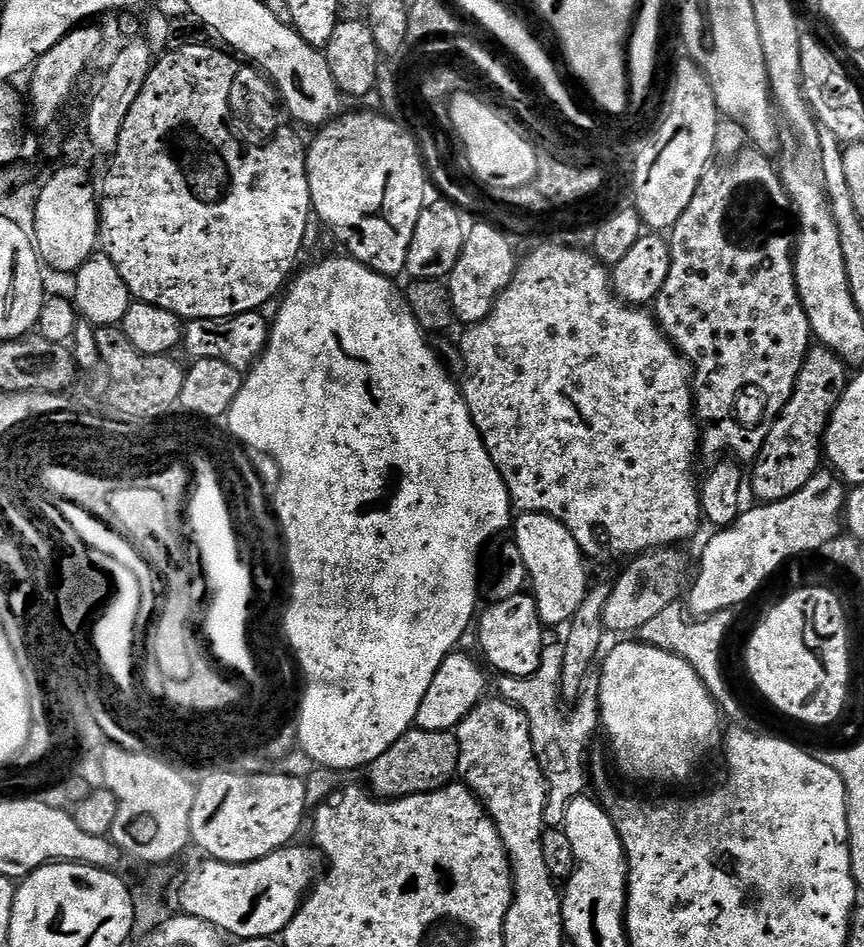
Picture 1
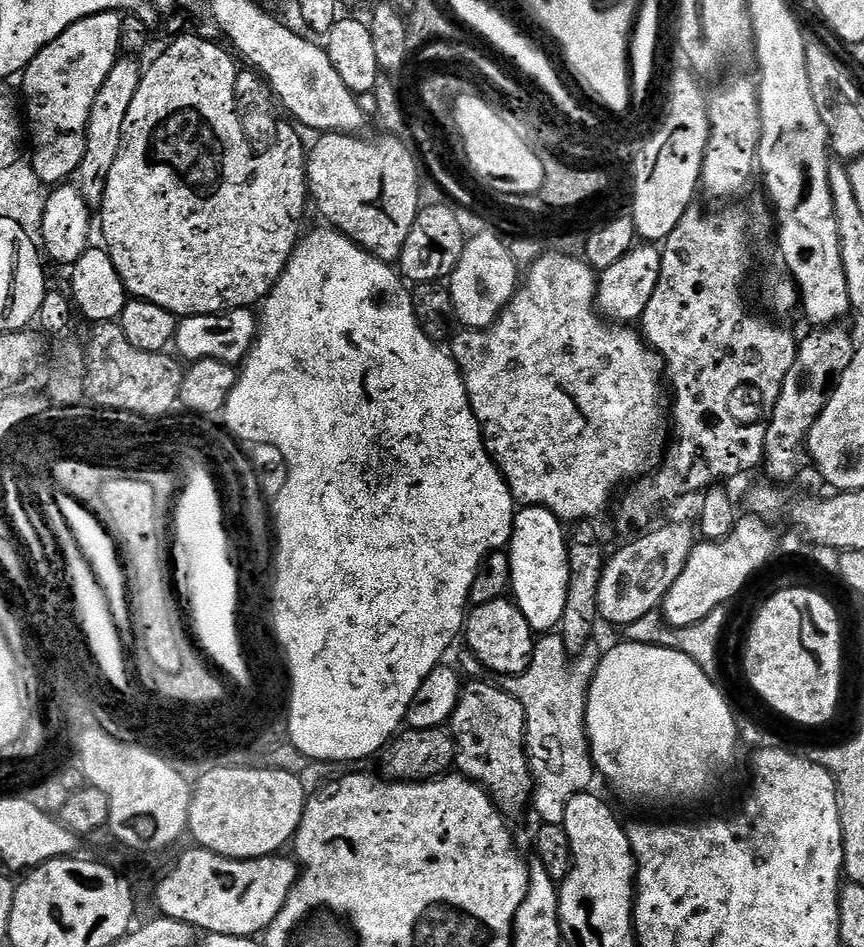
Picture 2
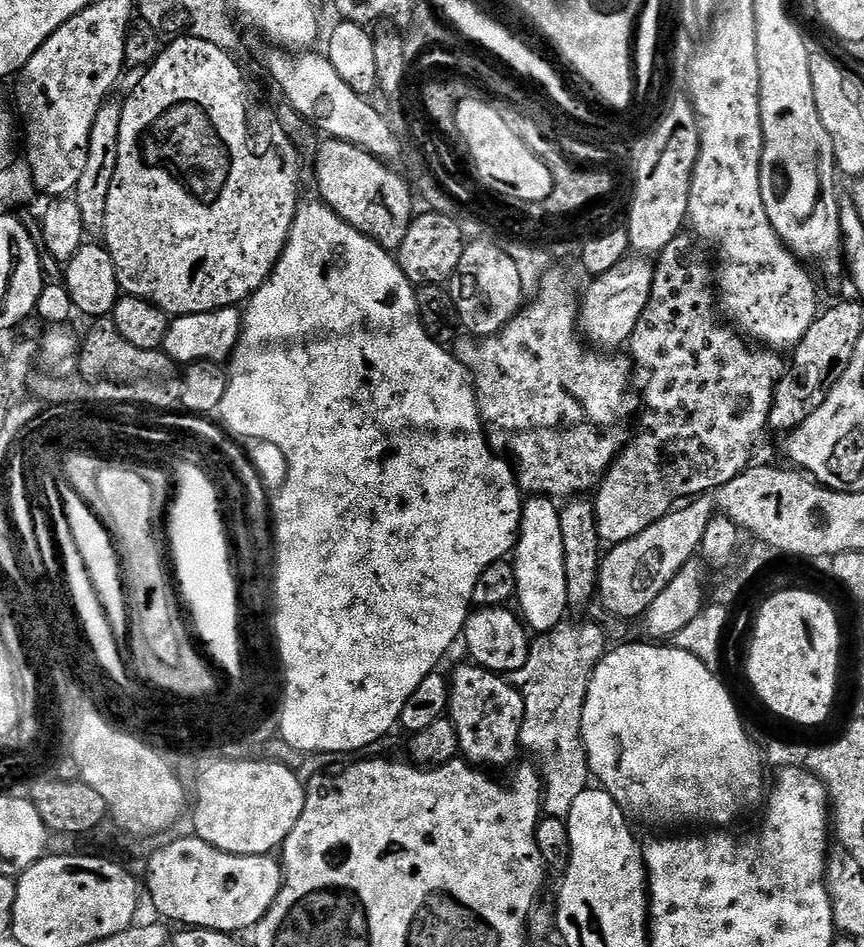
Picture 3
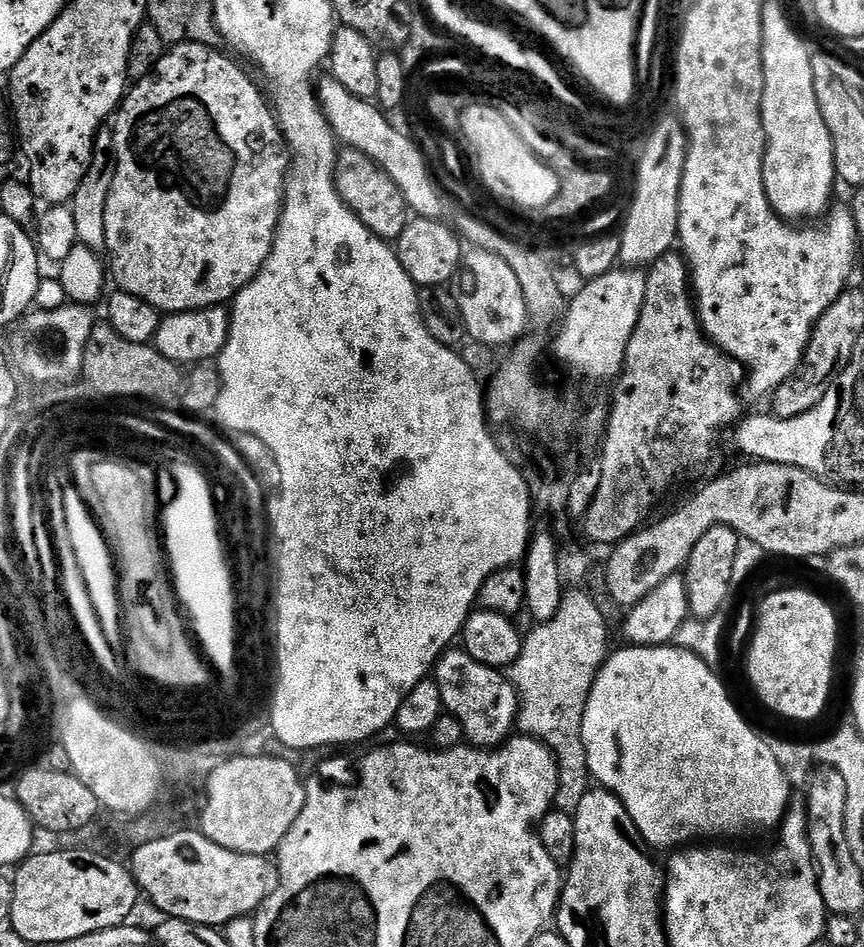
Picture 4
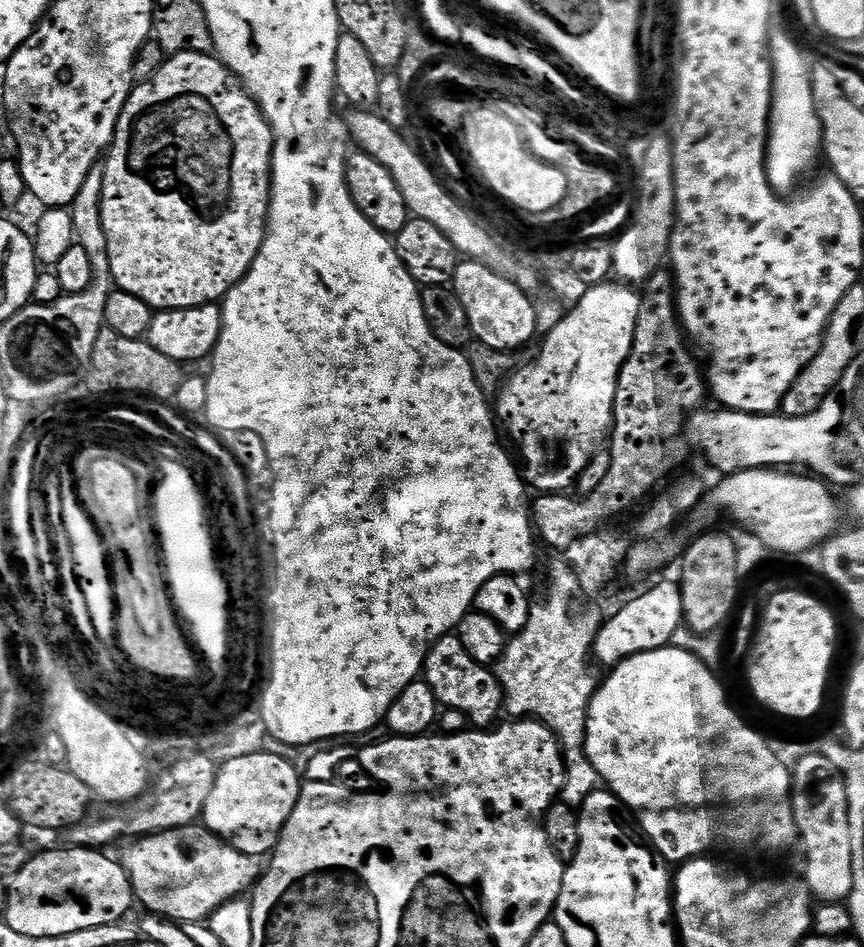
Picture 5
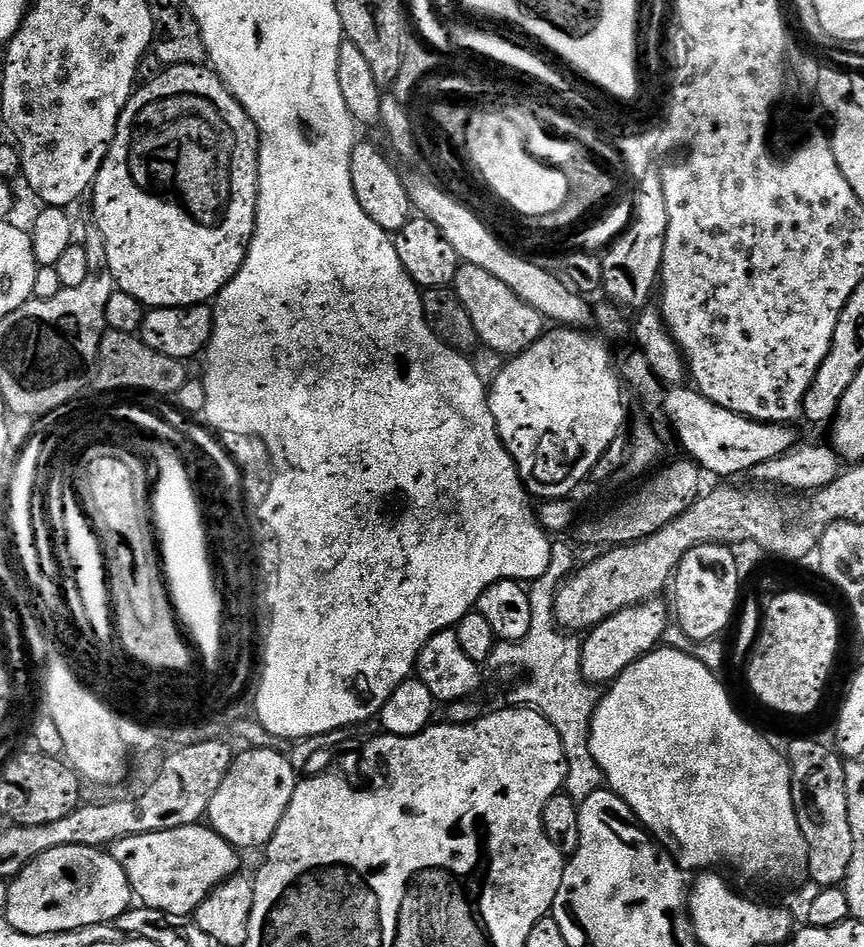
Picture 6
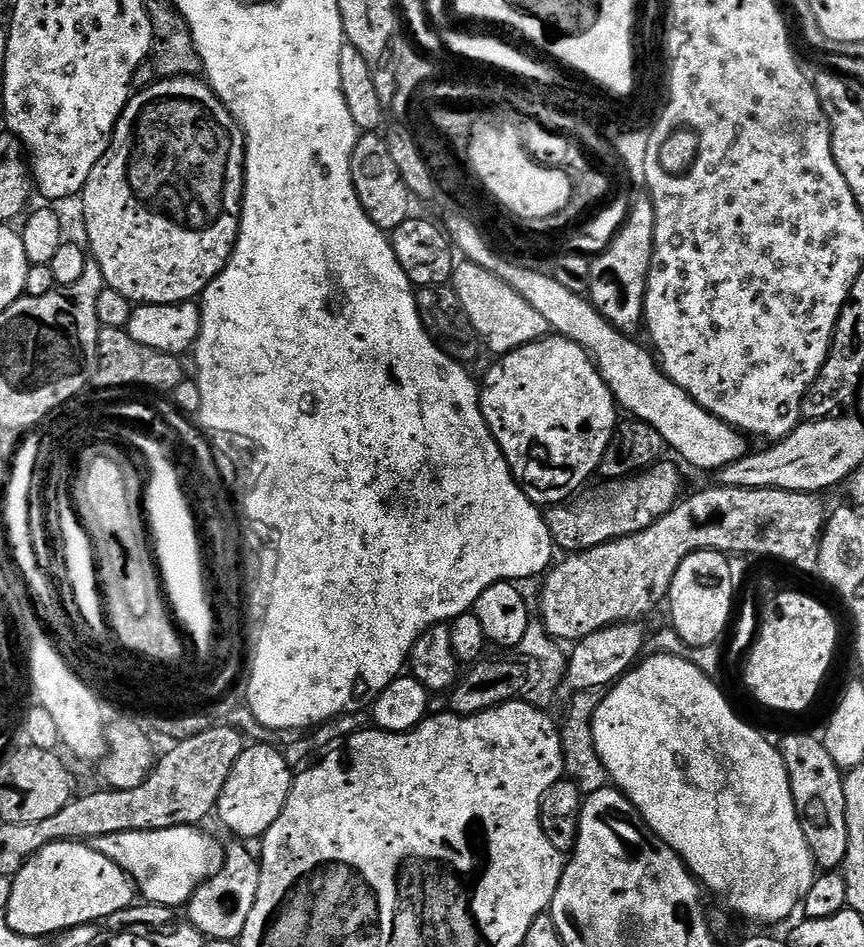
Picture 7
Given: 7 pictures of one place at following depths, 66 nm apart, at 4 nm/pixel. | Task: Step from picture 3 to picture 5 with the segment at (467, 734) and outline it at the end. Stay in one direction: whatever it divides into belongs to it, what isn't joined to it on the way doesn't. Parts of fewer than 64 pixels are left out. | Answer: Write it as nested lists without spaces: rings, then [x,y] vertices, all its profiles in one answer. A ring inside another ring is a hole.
[[[449,634],[434,642],[424,660],[422,679],[430,686],[430,690],[434,690],[437,701],[444,708],[462,710],[462,714],[468,716],[469,725],[477,729],[487,730],[493,727],[505,711],[504,687],[500,685],[495,671],[491,667],[474,662],[474,658],[466,654],[466,646],[462,646],[455,634]]]

